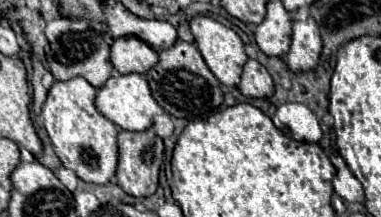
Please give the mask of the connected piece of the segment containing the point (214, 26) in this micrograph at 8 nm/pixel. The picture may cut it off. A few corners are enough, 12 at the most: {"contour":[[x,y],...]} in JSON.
{"contour":[[192,18],[196,46],[224,86],[238,86],[248,60],[234,30]]}

